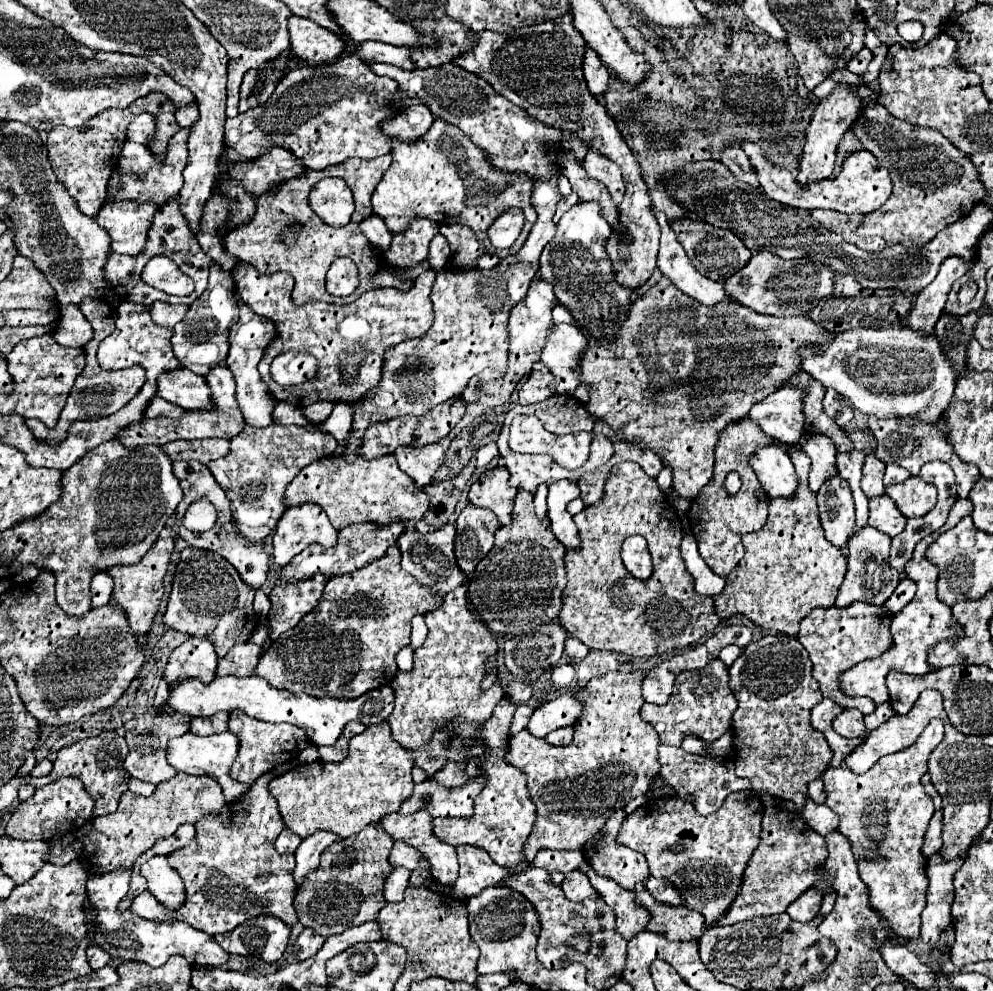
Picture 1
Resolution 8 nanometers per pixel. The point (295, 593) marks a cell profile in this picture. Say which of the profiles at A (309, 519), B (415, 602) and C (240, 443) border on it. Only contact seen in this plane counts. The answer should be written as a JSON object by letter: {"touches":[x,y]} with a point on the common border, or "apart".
{"A":"apart","B":{"touches":[306,615]},"C":"apart"}

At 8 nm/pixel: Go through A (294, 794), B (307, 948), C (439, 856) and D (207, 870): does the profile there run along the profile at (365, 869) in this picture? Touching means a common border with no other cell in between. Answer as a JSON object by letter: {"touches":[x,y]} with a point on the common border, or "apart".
{"A":{"touches":[361,830]},"B":{"touches":[315,932]},"C":{"touches":[385,832]},"D":{"touches":[294,907]}}

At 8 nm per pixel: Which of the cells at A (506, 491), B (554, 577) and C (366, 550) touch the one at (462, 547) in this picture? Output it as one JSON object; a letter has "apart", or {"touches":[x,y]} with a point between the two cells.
{"A":{"touches":[489,509]},"B":{"touches":[487,554]},"C":"apart"}

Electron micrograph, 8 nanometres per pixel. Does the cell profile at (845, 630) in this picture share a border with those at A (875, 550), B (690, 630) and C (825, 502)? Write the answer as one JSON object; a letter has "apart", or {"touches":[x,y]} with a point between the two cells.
{"A":{"touches":[866,602]},"B":"apart","C":"apart"}

